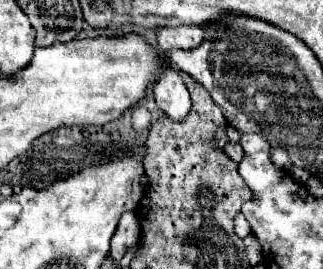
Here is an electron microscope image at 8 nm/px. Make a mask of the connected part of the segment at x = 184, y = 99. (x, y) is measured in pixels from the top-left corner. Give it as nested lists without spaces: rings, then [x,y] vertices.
[[[165,72],[153,86],[159,110],[173,122],[183,122],[191,112],[191,96],[177,72]]]

